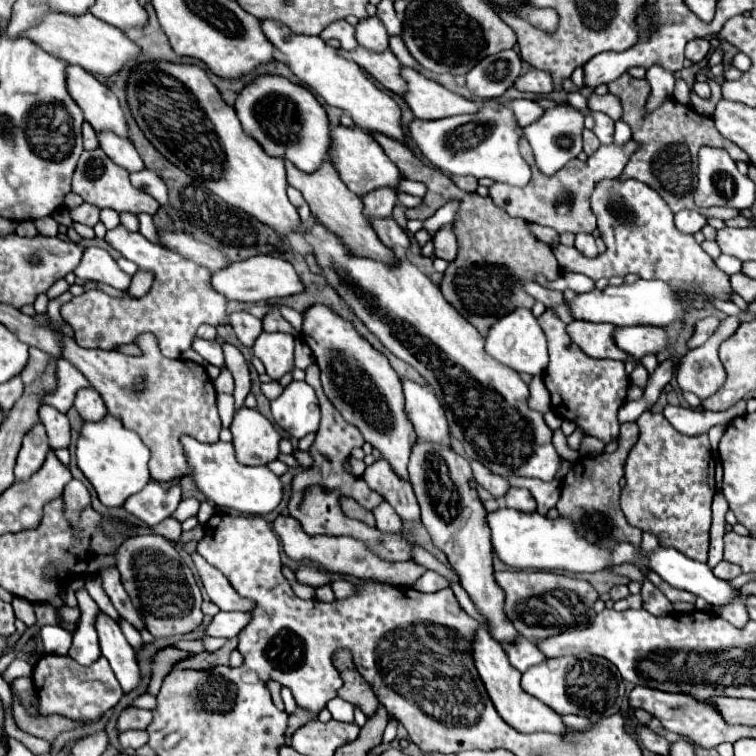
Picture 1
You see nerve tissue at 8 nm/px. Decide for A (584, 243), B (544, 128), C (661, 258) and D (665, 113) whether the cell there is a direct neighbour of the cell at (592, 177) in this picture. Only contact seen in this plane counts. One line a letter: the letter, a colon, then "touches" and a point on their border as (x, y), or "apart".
A: touches (583, 232)
B: touches (535, 160)
C: touches (591, 194)
D: touches (630, 155)

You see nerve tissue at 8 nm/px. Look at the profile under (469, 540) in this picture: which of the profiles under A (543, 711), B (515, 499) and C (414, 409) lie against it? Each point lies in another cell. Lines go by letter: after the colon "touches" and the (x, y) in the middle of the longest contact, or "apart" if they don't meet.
A: touches (492, 636)
B: apart
C: touches (433, 442)

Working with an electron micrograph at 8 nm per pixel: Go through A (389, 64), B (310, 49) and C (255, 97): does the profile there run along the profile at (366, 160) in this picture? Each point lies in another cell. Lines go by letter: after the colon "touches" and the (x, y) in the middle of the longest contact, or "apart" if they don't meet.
A: apart
B: touches (362, 128)
C: touches (331, 143)

